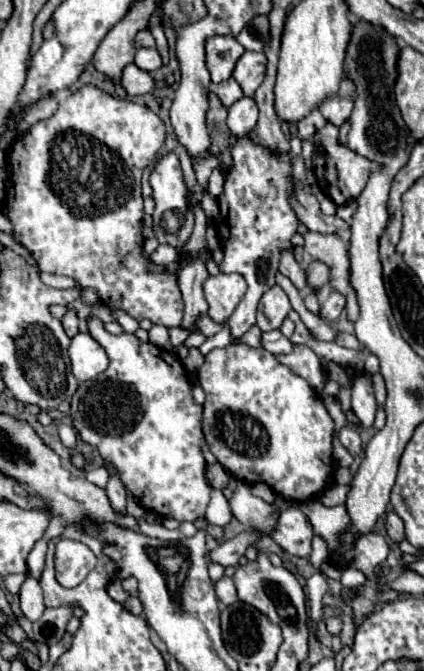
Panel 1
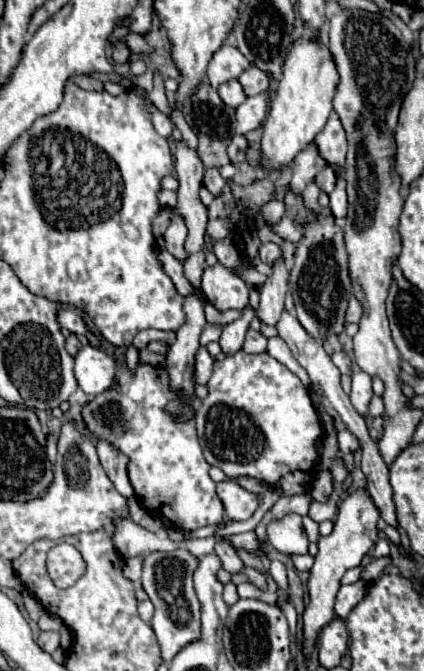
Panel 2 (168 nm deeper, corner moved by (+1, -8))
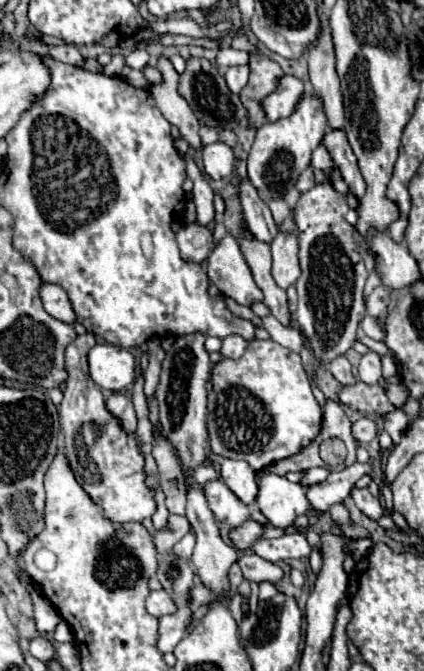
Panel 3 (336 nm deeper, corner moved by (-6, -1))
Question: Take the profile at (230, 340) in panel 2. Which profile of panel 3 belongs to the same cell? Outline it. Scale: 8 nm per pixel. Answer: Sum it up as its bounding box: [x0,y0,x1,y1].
[222,335,246,359]

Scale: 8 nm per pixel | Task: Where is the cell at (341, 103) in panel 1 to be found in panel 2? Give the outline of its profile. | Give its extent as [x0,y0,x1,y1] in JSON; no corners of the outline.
[315,112,347,166]

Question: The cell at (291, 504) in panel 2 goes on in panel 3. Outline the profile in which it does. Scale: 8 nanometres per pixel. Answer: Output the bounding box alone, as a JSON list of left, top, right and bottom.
[306,463,370,511]

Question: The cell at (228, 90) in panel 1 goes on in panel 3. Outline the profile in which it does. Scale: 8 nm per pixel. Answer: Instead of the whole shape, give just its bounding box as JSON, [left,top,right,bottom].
[226,65,248,95]

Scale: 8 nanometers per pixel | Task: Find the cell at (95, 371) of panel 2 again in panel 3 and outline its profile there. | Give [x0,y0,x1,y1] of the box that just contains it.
[88,343,136,391]

